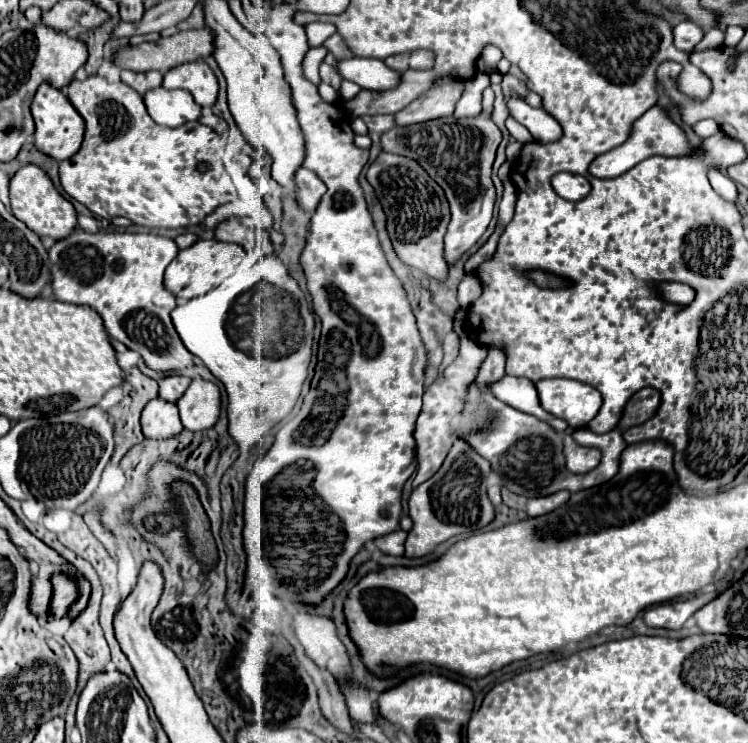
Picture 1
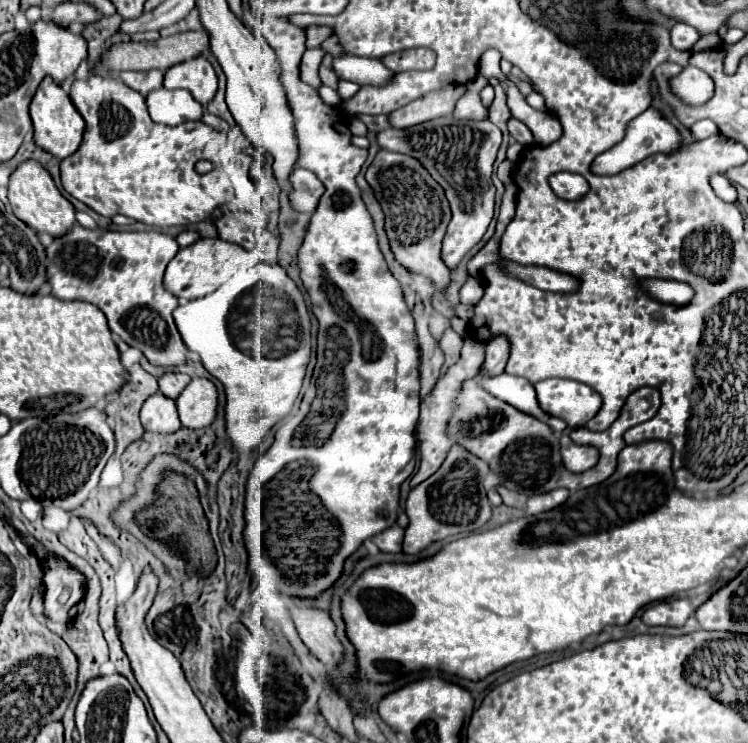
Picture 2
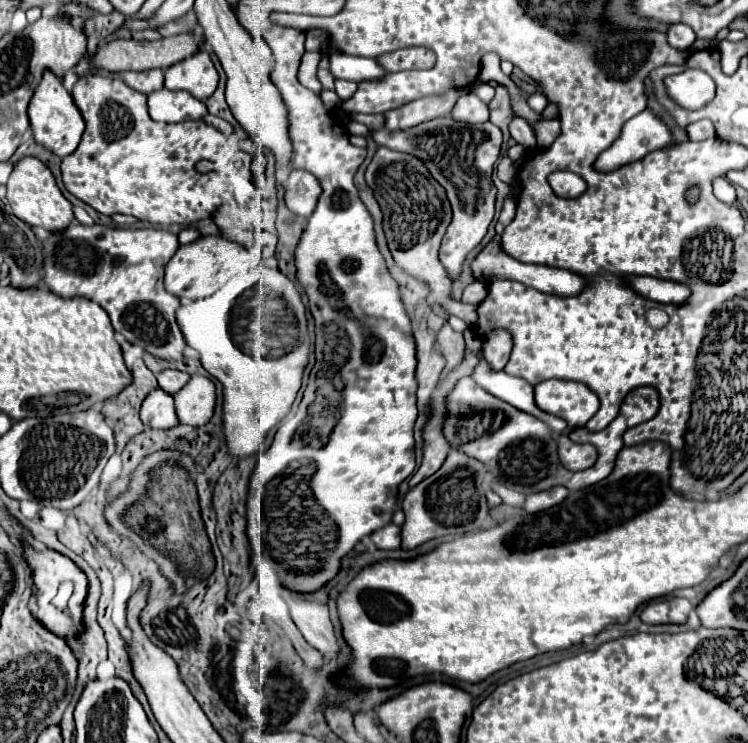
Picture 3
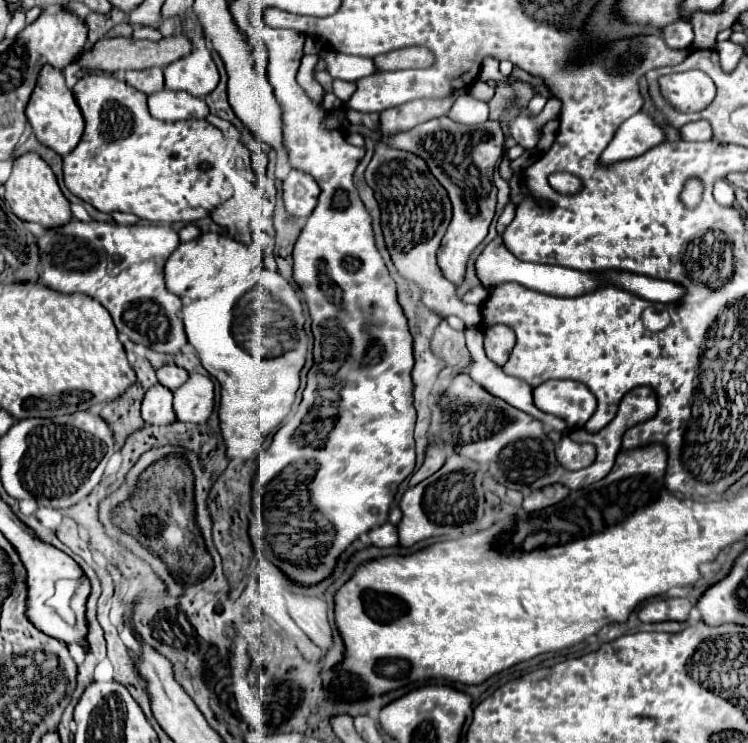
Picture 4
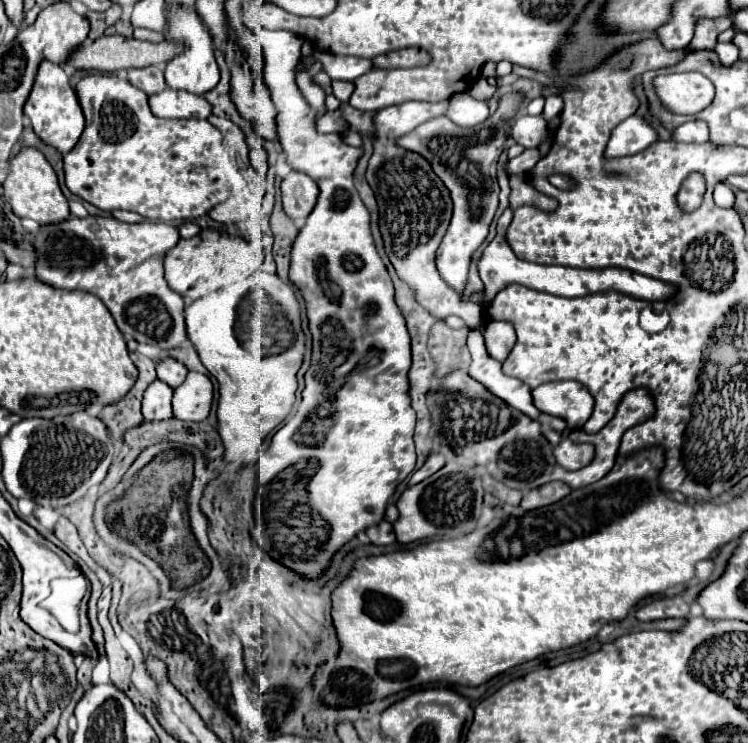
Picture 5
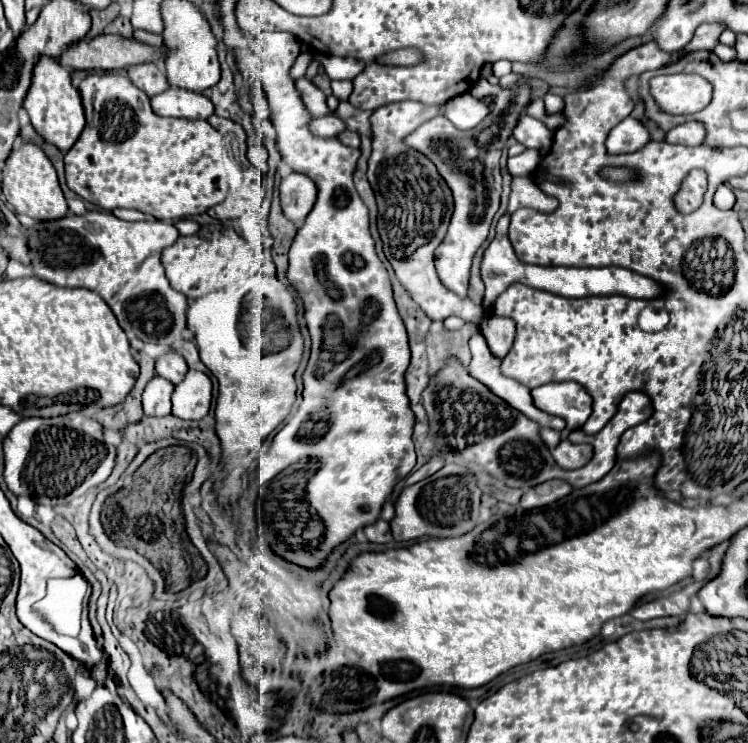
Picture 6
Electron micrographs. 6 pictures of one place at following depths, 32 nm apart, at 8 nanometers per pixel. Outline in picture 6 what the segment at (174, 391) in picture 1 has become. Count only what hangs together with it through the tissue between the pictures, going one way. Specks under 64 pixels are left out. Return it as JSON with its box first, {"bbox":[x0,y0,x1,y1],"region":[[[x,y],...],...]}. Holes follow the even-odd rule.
{"bbox":[156,348,188,384],"region":[[[168,348],[164,354],[160,354],[156,358],[156,372],[160,376],[168,378],[172,384],[178,384],[178,382],[184,380],[186,372],[188,372],[188,364],[186,364],[182,354],[178,354],[172,348]]]}

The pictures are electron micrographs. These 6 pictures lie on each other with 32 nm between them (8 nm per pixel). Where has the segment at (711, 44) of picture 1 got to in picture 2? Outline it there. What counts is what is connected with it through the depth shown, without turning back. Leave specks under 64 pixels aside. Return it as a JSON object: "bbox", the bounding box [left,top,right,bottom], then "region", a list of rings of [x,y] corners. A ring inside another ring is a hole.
{"bbox":[692,32,723,52],"region":[[[716,32],[714,34],[702,36],[693,46],[692,50],[693,52],[700,52],[707,49],[714,49],[720,47],[722,43],[723,38]]]}

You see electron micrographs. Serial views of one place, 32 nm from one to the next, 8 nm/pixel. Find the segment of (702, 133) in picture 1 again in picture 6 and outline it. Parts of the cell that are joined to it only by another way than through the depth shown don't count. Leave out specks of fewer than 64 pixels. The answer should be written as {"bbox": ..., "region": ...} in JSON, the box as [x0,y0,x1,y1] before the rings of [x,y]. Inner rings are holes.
{"bbox":[666,122,704,146],"region":[[[686,122],[672,128],[666,134],[668,144],[682,144],[682,146],[696,146],[704,140],[704,126],[700,122]]]}

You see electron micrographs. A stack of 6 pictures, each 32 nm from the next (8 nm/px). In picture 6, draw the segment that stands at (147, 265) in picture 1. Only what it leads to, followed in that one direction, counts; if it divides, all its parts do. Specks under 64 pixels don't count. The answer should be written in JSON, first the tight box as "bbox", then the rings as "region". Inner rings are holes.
{"bbox":[24,210,188,346],"region":[[[92,210],[82,216],[78,214],[66,214],[58,220],[48,222],[36,222],[34,228],[24,228],[26,240],[30,248],[30,260],[34,274],[50,284],[64,286],[64,288],[88,288],[98,292],[104,302],[112,308],[116,314],[120,326],[126,332],[136,334],[144,342],[154,342],[160,346],[172,346],[182,330],[186,328],[186,312],[188,312],[188,298],[184,294],[176,292],[164,272],[164,266],[160,262],[160,252],[176,242],[178,230],[168,222],[126,222],[116,218],[112,212],[100,212]]]}

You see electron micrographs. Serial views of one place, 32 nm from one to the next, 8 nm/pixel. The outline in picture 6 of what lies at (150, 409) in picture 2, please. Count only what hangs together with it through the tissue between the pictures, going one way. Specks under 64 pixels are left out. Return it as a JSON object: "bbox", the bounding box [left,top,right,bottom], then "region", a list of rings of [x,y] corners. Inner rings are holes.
{"bbox":[142,374,174,416],"region":[[[158,374],[148,382],[142,394],[144,414],[146,416],[166,416],[170,414],[170,394],[174,386],[172,382],[166,382],[166,378],[160,378]]]}

